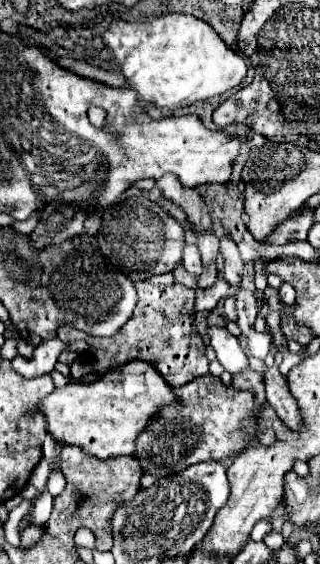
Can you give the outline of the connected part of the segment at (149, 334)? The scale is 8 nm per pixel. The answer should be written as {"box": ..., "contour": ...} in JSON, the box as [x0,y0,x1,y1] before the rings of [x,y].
{"box":[57,281,209,387],"contour":[[[139,281],[135,283],[135,289],[139,293],[139,301],[137,301],[137,307],[131,315],[131,319],[121,327],[119,333],[115,333],[113,337],[107,337],[107,339],[101,339],[101,337],[91,337],[83,331],[77,331],[75,327],[67,327],[63,325],[57,333],[59,333],[59,339],[63,341],[79,341],[79,339],[85,339],[91,349],[89,349],[89,359],[93,361],[93,371],[95,373],[103,373],[103,371],[109,371],[109,369],[117,369],[133,359],[143,359],[143,361],[151,361],[151,359],[157,359],[157,367],[159,371],[163,373],[163,379],[167,383],[171,383],[173,387],[179,387],[183,383],[189,383],[191,379],[195,377],[201,377],[201,375],[207,375],[209,373],[209,359],[205,355],[205,343],[201,339],[201,335],[197,333],[197,327],[195,327],[195,319],[193,319],[193,301],[195,301],[195,291],[183,287],[183,285],[149,285],[147,281]]]}

